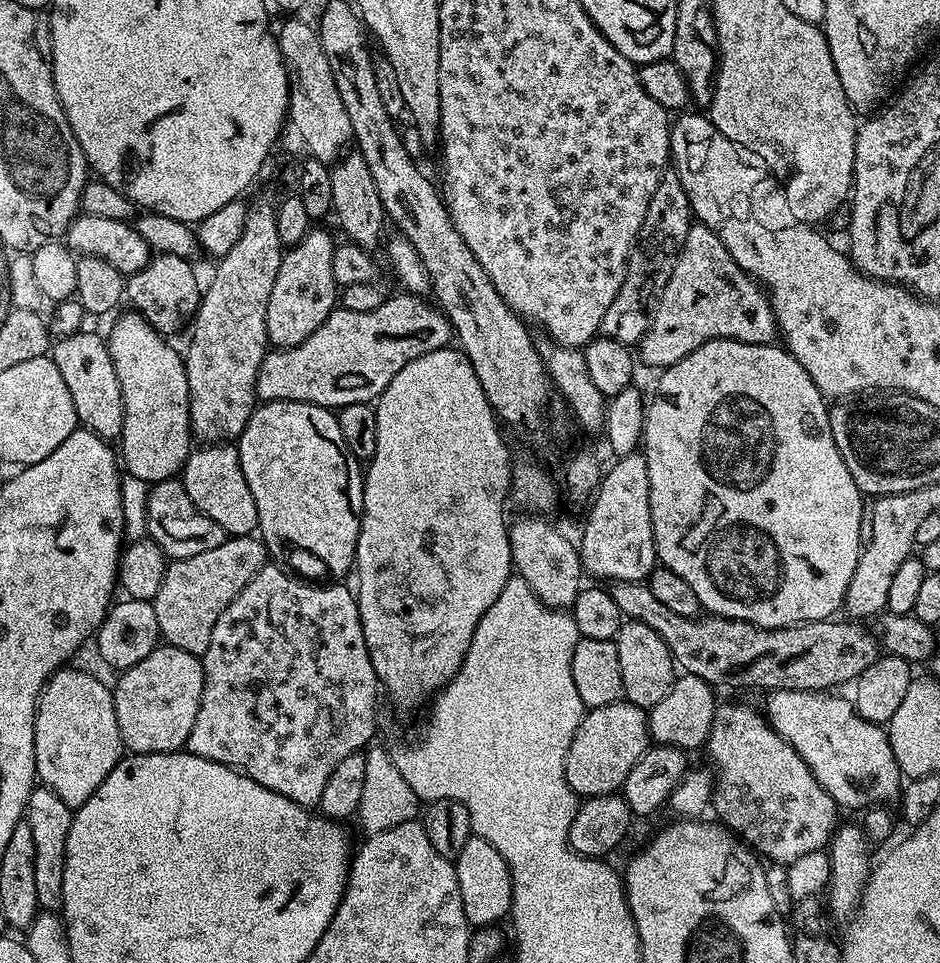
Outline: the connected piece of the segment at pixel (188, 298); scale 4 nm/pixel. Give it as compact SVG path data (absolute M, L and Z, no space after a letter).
M162 252L153 255L142 270L127 277L127 303L132 303L129 305L161 334L178 331L184 324L184 316L195 317L196 309L200 307L202 280L200 284L192 263L191 259L183 256Z

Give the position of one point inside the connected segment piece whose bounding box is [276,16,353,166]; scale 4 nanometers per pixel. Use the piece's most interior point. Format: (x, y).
(314, 107)

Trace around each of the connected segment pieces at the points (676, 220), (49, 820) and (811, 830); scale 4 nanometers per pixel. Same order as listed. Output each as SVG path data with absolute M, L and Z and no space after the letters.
M665 170L654 189L654 198L650 198L650 206L646 206L646 218L642 218L636 243L628 253L628 265L622 278L622 286L618 286L618 294L614 294L614 302L610 302L606 309L606 318L602 318L600 323L601 337L627 346L639 345L640 339L652 325L650 313L655 309L660 295L664 293L666 282L670 282L676 257L680 255L686 242L686 234L692 229L693 223L690 198L686 198L686 190L682 190L678 174L674 170Z
M47 786L33 787L28 799L26 819L30 826L30 835L34 837L34 887L38 890L38 902L41 909L53 914L59 913L64 906L64 899L62 898L62 874L64 873L64 863L66 862L66 838L70 834L72 814L73 809L68 808L66 802L62 802L62 798L58 798L58 794L54 794L52 788Z
M721 703L716 709L706 745L715 780L710 808L716 811L715 819L753 852L765 861L787 866L804 854L829 847L832 833L838 827L838 806L834 798L830 798L830 794L826 794L824 787L812 777L812 771L798 750L794 750L790 742L780 737L757 709L756 712L748 704Z

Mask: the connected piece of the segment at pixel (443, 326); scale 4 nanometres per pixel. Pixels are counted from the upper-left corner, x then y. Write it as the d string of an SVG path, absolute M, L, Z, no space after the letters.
M389 295L384 303L374 310L365 312L337 307L326 318L326 322L322 322L322 326L318 326L318 330L314 330L314 334L306 338L306 342L293 348L277 348L265 352L256 379L257 397L264 402L297 400L333 410L351 404L372 404L379 400L386 386L390 386L394 374L402 370L402 366L414 362L414 358L422 358L422 354L430 354L439 348L449 347L454 336L451 322L439 307L431 303L428 305L427 299L418 296L399 295Z

